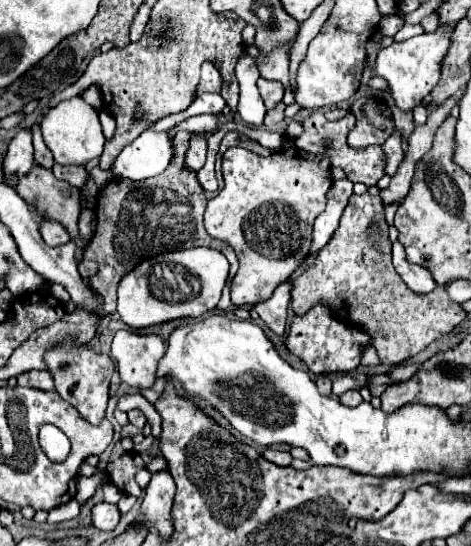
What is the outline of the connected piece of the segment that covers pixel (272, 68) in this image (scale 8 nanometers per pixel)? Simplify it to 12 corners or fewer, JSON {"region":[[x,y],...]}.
{"region":[[284,50],[258,58],[266,80],[284,84],[286,100],[292,104],[290,58]]}

